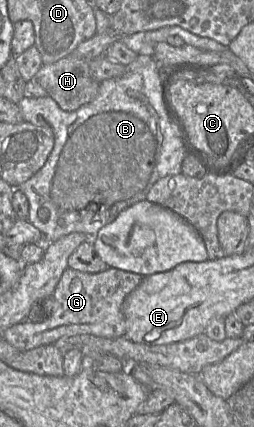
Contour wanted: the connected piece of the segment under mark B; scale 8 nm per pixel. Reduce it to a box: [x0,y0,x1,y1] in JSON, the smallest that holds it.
[17,26,227,245]

